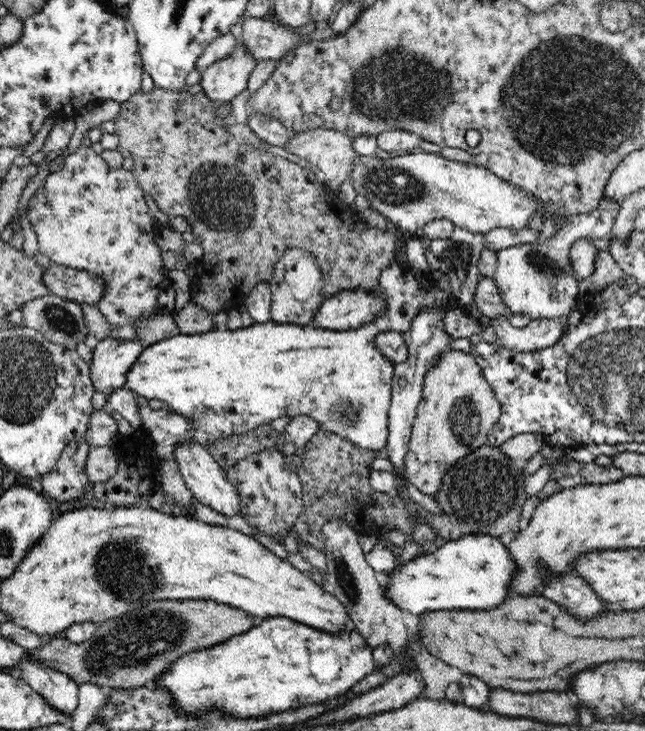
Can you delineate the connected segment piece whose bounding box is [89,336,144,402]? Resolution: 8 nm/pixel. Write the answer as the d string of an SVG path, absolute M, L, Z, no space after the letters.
M106 336L98 339L94 348L91 348L89 377L95 392L104 394L106 402L108 396L114 394L114 390L126 388L128 367L143 347L140 341L115 340Z

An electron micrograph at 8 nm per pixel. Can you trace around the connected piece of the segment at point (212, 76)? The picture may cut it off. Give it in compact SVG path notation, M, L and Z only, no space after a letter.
M239 43L232 56L211 64L201 72L201 92L216 104L231 101L247 89L249 74L255 66L255 60Z

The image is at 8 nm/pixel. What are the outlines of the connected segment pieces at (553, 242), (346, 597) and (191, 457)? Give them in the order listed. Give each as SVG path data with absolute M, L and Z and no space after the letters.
M602 200L596 210L568 217L566 226L541 242L524 243L496 251L497 268L493 280L498 285L504 304L514 314L531 314L534 319L567 317L580 295L578 281L572 277L568 263L571 244L584 238L594 242L598 238L608 237L620 208L612 201Z
M343 520L326 522L322 533L326 535L324 567L327 575L320 584L324 590L346 605L354 630L364 638L370 649L390 648L394 656L405 660L402 673L406 675L414 673L417 664L415 654L411 654L411 635L404 624L404 614L384 596L383 588L374 576L375 570L368 564L358 543L358 534L352 528L348 528Z
M196 441L192 444L180 444L180 446L176 446L174 459L178 461L178 470L182 473L191 496L195 496L202 506L212 508L214 512L218 512L226 518L241 516L240 502L242 499L240 499L240 493L238 493L236 486L228 480L225 468L211 455L207 446Z

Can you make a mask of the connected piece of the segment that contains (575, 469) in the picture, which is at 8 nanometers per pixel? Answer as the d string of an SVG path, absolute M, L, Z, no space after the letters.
M591 461L589 463L570 463L567 467L560 467L550 478L554 476L557 476L561 488L574 488L587 484L618 482L625 477L625 474L614 464L604 467Z

